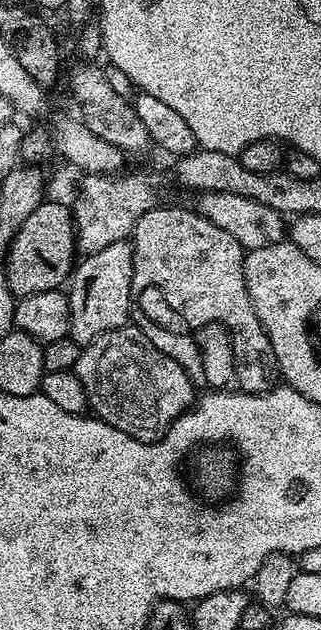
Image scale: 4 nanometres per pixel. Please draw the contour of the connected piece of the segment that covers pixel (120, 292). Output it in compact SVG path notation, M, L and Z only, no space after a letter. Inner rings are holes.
M127 240L113 242L113 246L97 250L97 254L82 257L69 277L67 301L71 311L71 339L86 346L109 330L128 327L133 316L132 290L133 250Z

